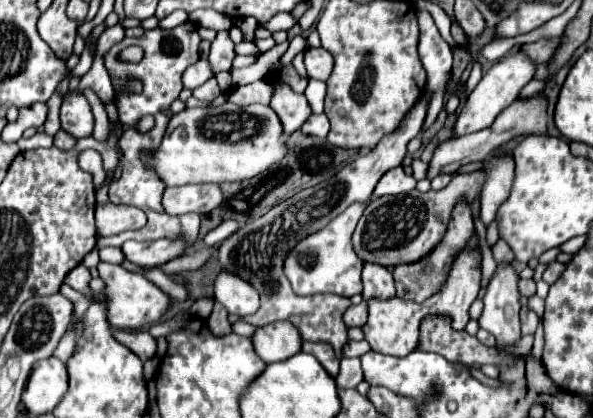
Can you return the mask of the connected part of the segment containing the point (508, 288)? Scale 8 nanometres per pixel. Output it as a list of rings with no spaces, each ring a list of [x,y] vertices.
[[[498,263],[482,297],[484,309],[478,323],[482,329],[490,331],[496,337],[498,347],[510,345],[520,339],[518,281],[520,277],[510,263]]]

